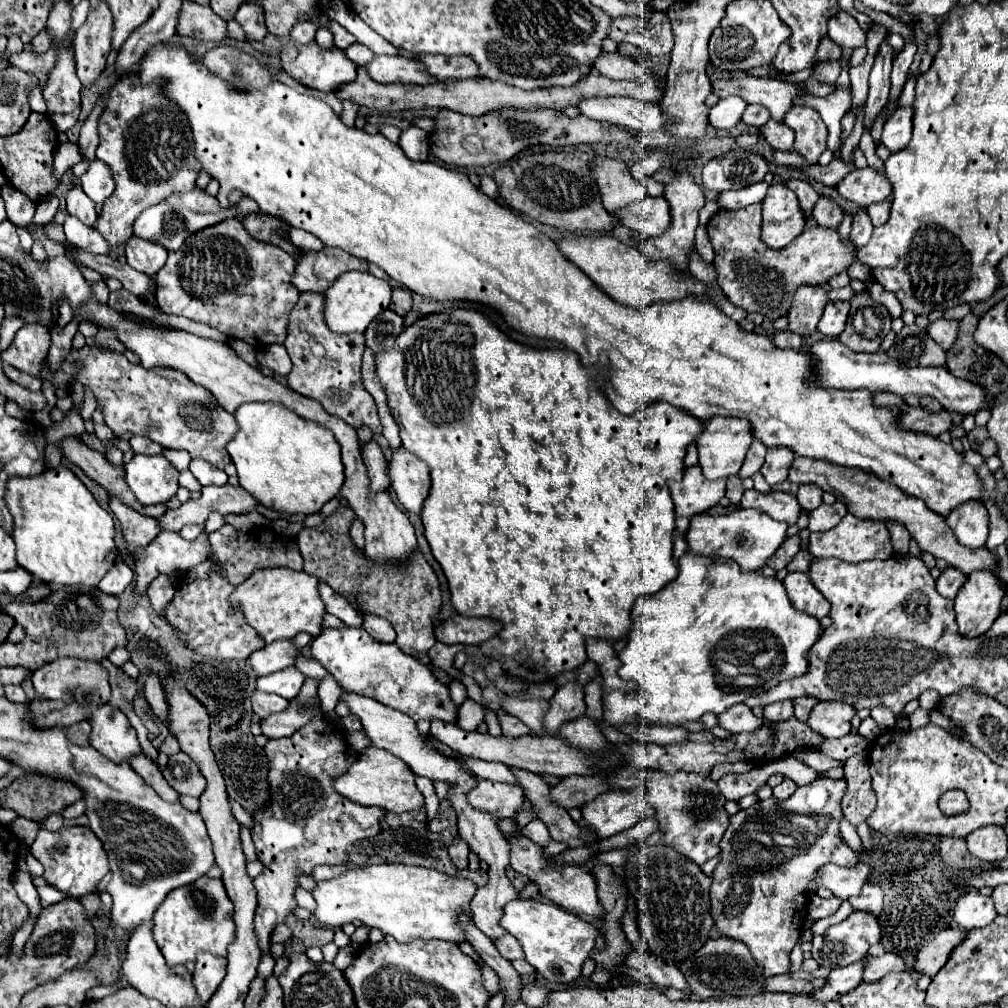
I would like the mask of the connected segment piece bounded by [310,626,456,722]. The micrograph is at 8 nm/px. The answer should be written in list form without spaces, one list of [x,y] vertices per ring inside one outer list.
[[[324,628],[320,636],[312,640],[310,652],[324,668],[330,670],[344,690],[374,698],[380,704],[408,714],[412,720],[438,718],[442,722],[456,722],[456,708],[450,702],[448,686],[440,684],[428,666],[420,664],[412,656],[404,656],[396,644],[376,642],[364,628]]]

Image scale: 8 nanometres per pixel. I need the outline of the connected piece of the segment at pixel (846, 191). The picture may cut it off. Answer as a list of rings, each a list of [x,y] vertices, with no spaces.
[[[862,168],[850,172],[840,184],[838,192],[854,202],[860,208],[868,208],[874,202],[884,202],[892,198],[892,184],[886,176],[886,172],[878,172],[874,168]]]

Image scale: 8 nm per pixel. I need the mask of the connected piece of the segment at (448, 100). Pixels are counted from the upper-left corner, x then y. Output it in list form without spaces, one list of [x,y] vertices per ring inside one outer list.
[[[364,66],[358,68],[358,78],[352,84],[346,84],[344,88],[338,88],[336,94],[340,100],[354,100],[360,106],[368,106],[374,110],[386,110],[386,112],[398,112],[408,108],[450,108],[454,112],[466,114],[466,116],[482,116],[488,110],[504,108],[504,106],[516,106],[516,108],[554,108],[564,110],[566,106],[578,106],[584,98],[604,98],[604,96],[630,96],[640,100],[642,104],[662,100],[658,94],[658,80],[630,80],[630,82],[616,82],[600,74],[588,74],[584,80],[580,80],[574,86],[562,88],[562,86],[550,86],[550,88],[538,88],[538,90],[522,90],[516,86],[510,86],[502,80],[488,80],[488,78],[468,78],[468,80],[450,80],[450,82],[436,82],[428,86],[412,86],[412,84],[378,84],[374,82]]]

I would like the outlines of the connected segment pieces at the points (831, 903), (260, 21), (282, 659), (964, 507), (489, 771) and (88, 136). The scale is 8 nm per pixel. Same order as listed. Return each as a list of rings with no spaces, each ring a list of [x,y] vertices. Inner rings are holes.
[[[812,894],[812,896],[808,898],[808,914],[810,914],[814,920],[826,918],[826,916],[830,916],[830,914],[834,914],[834,912],[838,910],[840,902],[842,902],[842,900],[836,898],[836,896],[824,900],[824,898],[820,898],[818,894]]]
[[[246,2],[246,16],[236,16],[234,20],[242,26],[242,30],[246,32],[246,38],[250,42],[260,42],[268,34],[266,24],[264,24],[264,12],[258,4]]]
[[[276,640],[272,644],[266,644],[266,648],[252,652],[248,662],[256,676],[268,676],[292,666],[296,656],[298,650],[292,646],[292,640]]]
[[[968,500],[946,516],[946,524],[954,530],[960,544],[980,548],[988,538],[988,508],[982,500]]]
[[[468,758],[468,766],[476,772],[476,776],[486,778],[486,780],[496,780],[496,782],[506,782],[506,784],[520,784],[516,780],[516,776],[512,774],[512,770],[504,764],[498,762],[482,762],[482,760],[470,760]]]
[[[100,102],[96,104],[96,108],[92,110],[92,114],[88,116],[88,120],[84,122],[82,130],[80,130],[80,140],[78,140],[78,148],[82,154],[84,162],[92,162],[96,156],[96,146],[98,146],[98,132],[96,132],[96,124],[98,124],[98,116],[102,114],[102,106]]]

